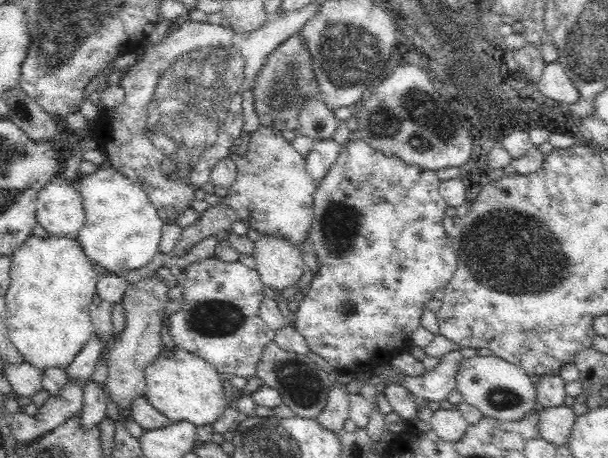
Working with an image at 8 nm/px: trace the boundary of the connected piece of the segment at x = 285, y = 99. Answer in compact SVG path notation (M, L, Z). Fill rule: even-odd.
M298 32L274 48L266 57L251 91L260 126L300 133L300 109L311 100L321 101L321 97L310 54L307 53L306 45L303 45Z

